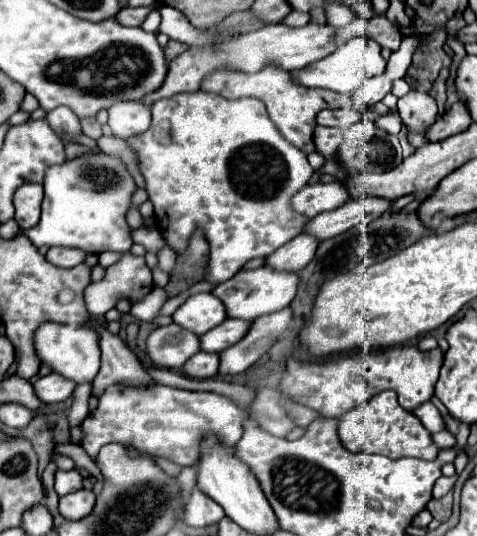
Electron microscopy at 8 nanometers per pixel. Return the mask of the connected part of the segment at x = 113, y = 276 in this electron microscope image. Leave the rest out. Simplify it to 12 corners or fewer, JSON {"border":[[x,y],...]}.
{"border":[[124,253],[106,277],[86,287],[86,307],[104,315],[120,299],[154,289],[144,257]]}

